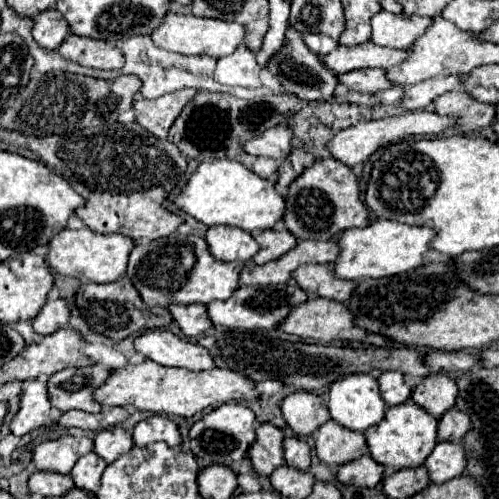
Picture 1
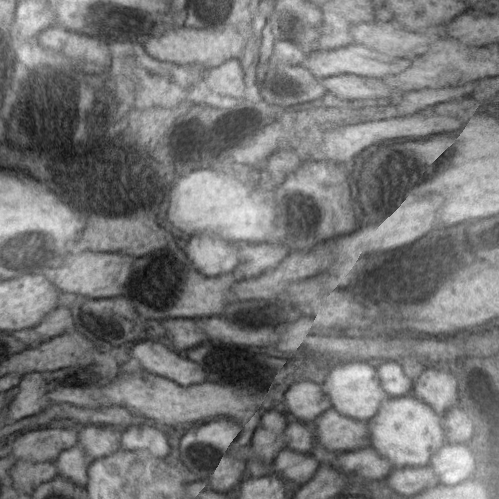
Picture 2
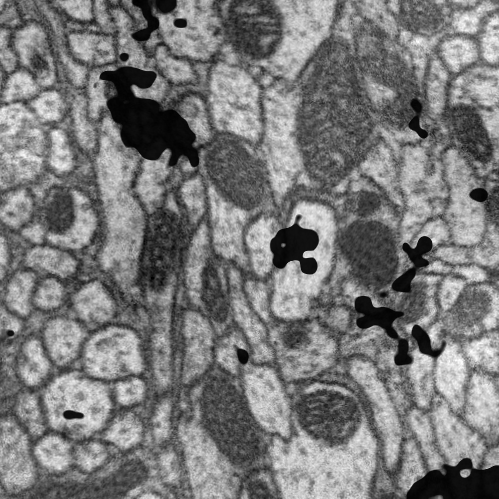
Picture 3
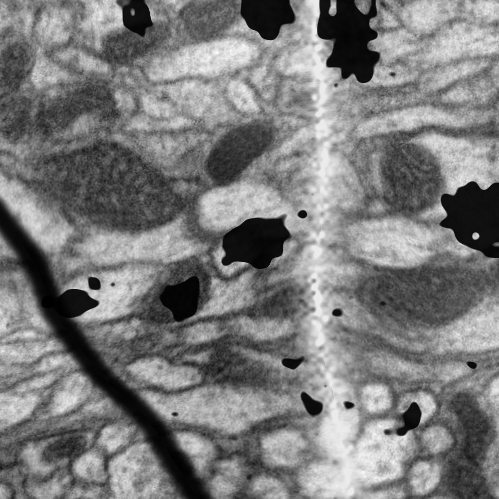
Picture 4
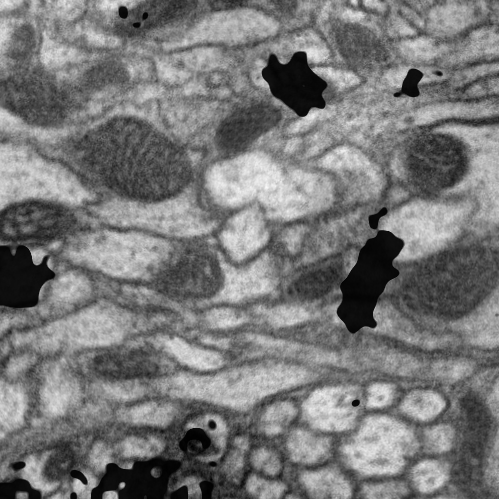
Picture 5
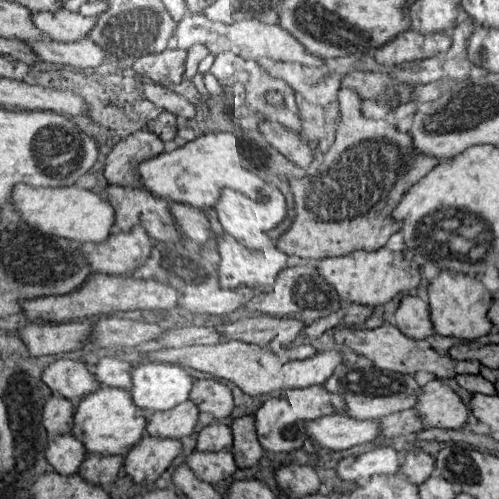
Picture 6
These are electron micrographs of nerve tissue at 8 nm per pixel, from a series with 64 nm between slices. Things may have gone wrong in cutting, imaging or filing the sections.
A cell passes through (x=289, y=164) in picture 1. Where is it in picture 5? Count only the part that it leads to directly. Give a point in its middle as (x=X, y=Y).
(x=317, y=143)

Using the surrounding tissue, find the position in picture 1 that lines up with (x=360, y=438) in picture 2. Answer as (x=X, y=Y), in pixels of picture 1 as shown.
(x=353, y=450)

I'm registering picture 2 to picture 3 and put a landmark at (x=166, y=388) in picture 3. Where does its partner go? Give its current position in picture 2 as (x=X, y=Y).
(x=387, y=343)

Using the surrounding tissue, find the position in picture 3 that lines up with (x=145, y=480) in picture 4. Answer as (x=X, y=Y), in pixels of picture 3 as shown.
(x=1, y=135)

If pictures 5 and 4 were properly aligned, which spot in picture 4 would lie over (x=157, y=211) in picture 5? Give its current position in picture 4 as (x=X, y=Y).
(x=154, y=238)

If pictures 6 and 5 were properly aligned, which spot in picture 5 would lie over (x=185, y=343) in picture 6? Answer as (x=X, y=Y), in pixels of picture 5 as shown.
(x=317, y=359)

